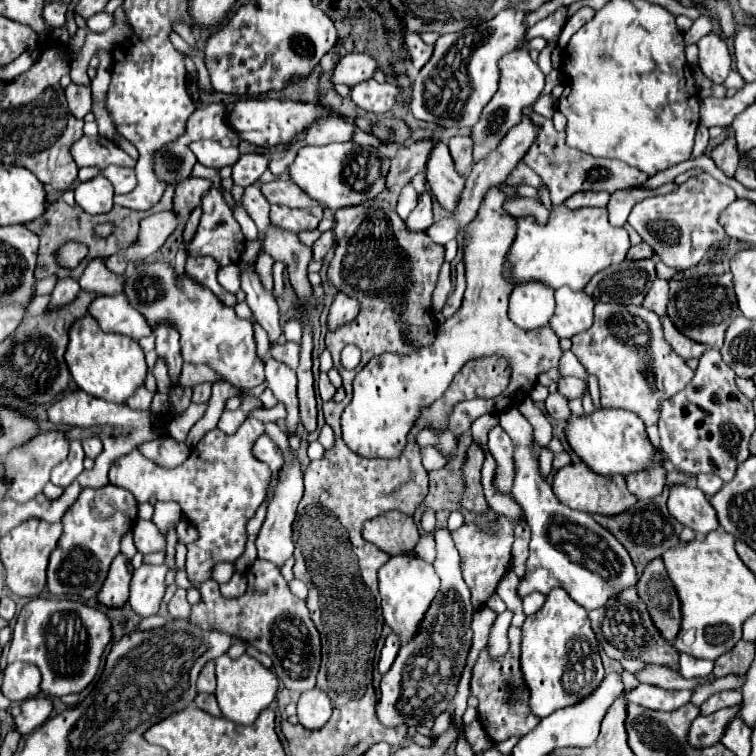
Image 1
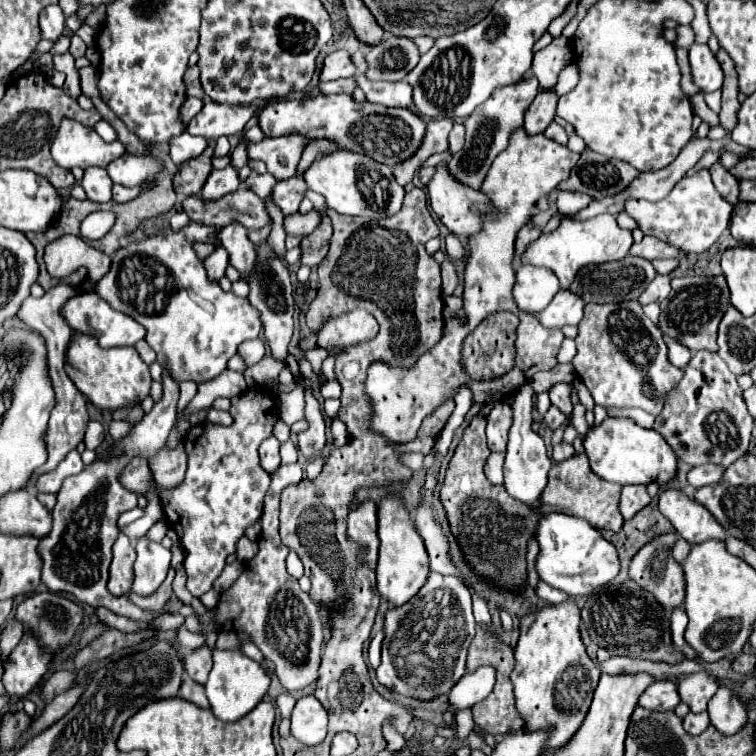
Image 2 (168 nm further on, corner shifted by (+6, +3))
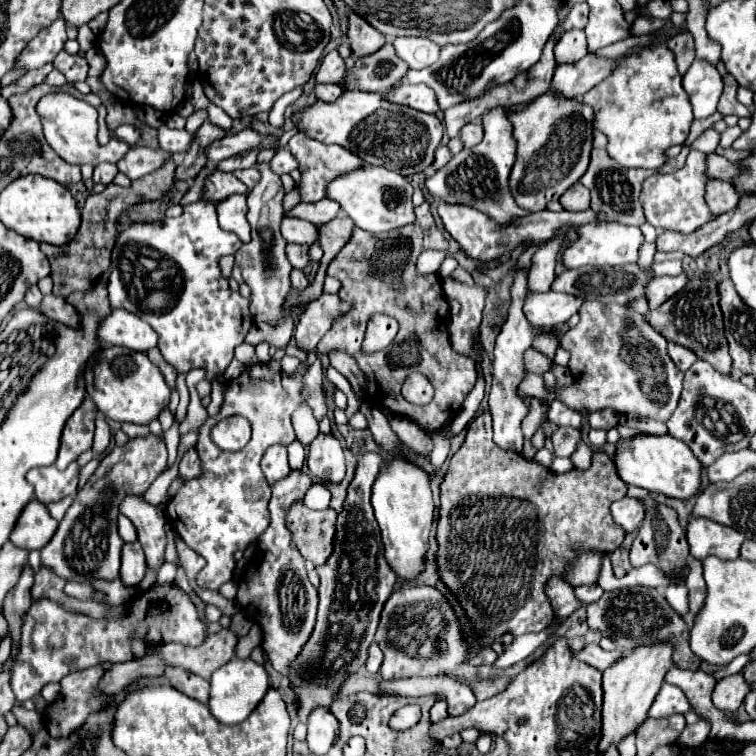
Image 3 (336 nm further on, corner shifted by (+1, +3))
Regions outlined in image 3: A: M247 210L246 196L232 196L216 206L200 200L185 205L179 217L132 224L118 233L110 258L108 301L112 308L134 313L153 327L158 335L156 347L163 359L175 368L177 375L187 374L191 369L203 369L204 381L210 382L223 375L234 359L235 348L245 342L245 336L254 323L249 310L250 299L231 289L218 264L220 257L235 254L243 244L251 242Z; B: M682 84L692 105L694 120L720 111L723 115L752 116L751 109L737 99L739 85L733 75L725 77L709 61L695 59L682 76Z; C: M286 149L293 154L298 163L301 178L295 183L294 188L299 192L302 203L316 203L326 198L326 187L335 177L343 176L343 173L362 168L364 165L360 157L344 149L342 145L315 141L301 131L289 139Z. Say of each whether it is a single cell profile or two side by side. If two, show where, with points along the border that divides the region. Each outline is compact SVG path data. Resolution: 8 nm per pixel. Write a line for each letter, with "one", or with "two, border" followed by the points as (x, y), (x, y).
A: two, border (216, 206), (215, 212), (218, 224), (223, 229), (233, 232), (243, 243)
B: two, border (723, 77), (722, 92), (717, 104), (718, 110)
C: one

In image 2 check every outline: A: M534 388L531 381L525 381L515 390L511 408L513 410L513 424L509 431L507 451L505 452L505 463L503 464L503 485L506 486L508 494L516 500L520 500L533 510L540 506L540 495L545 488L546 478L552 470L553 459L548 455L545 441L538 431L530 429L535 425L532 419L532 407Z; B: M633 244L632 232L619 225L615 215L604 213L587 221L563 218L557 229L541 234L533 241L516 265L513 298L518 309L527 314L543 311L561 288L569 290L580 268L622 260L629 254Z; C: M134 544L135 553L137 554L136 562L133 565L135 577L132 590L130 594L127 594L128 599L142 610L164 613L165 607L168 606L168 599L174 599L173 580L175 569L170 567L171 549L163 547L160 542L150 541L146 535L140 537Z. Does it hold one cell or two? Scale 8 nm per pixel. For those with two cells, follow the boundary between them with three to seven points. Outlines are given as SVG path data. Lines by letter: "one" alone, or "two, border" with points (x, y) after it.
A: one
B: two, border (520, 263), (548, 268), (558, 279), (560, 288)
C: two, border (170, 567), (157, 589), (150, 594), (141, 596), (136, 592), (131, 592)

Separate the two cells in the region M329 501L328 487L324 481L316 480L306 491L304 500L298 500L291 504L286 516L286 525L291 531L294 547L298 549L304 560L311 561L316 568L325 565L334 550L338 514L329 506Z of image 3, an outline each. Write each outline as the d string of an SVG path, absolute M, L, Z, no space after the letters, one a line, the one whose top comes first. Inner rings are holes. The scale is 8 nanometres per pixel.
M316 480L310 485L304 495L304 503L307 508L314 510L325 510L329 508L330 492L324 481Z
M304 500L295 501L291 504L286 516L287 528L291 531L292 542L301 553L304 560L311 561L316 568L327 563L334 550L336 535L336 520L338 514L335 509L329 507L325 510L314 510L307 508Z

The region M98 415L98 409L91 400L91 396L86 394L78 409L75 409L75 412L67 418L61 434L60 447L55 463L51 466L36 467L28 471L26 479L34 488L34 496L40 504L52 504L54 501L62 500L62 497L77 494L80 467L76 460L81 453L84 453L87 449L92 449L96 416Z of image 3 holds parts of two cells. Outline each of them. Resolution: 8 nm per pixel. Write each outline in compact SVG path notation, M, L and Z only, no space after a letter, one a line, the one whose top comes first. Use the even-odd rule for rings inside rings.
M86 394L81 405L67 418L64 425L57 460L54 463L57 469L67 469L67 466L72 461L76 461L81 453L92 449L96 416L98 415L98 409L91 400L91 396Z
M72 461L64 470L57 469L55 464L36 467L28 471L26 479L34 488L36 500L40 504L48 505L62 500L62 497L77 494L79 469L77 461Z

